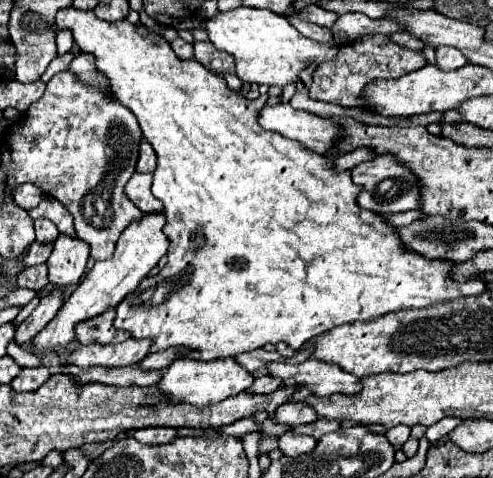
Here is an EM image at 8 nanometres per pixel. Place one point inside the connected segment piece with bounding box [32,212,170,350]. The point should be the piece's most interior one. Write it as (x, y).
(142, 244)

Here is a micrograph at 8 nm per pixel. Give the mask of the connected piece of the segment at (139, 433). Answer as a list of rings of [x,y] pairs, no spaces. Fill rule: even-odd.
[[[140,428],[134,430],[134,438],[142,444],[170,444],[176,438],[174,428]]]

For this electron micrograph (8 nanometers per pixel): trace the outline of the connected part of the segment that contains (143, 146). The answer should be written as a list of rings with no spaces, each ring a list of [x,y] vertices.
[[[142,140],[140,142],[140,154],[138,154],[136,170],[138,172],[154,172],[154,168],[156,168],[156,152],[146,140]]]

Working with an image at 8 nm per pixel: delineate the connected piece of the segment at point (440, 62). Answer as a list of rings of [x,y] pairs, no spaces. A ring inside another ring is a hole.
[[[438,46],[436,48],[436,66],[444,72],[458,70],[466,62],[468,62],[466,56],[462,52],[458,52],[458,48],[454,48],[454,46]]]

